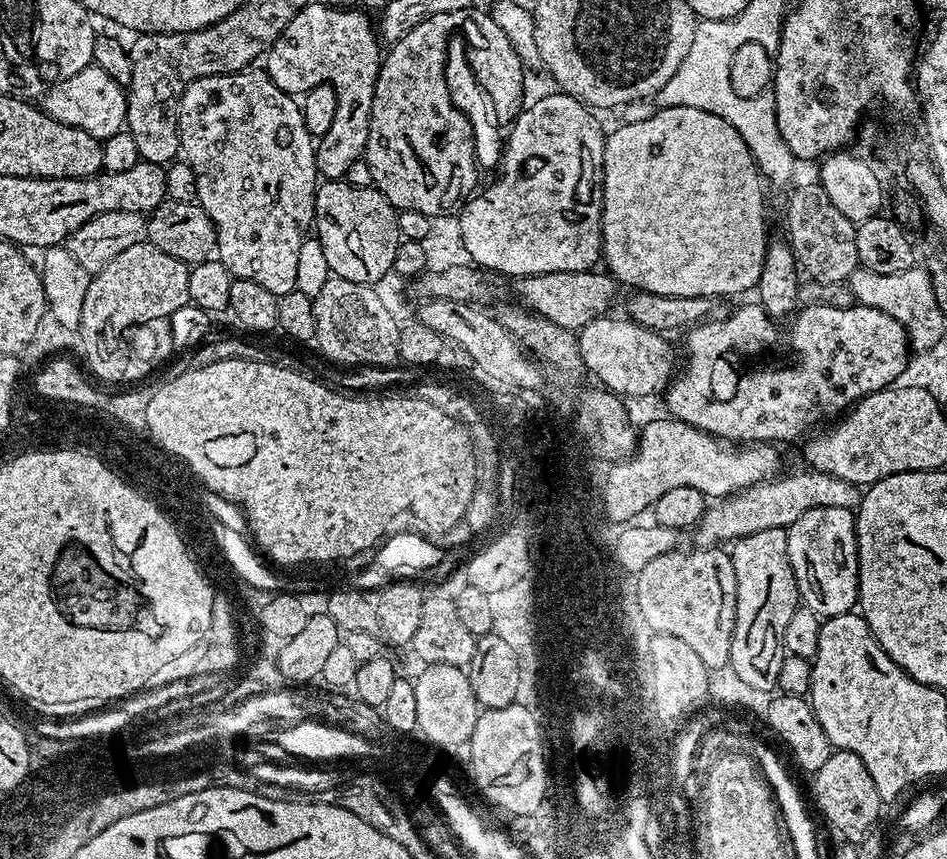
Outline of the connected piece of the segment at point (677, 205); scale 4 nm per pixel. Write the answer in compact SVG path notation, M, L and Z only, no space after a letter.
M694 106L657 107L653 116L645 120L632 120L621 128L607 133L604 141L604 205L602 206L602 264L605 269L621 284L629 284L629 289L663 296L678 298L698 298L699 296L736 296L739 292L748 292L757 287L762 274L762 262L770 243L768 224L764 221L764 188L756 159L750 154L746 142L718 114L698 110Z

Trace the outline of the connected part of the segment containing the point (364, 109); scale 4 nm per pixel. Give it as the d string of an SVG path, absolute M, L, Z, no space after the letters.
M316 2L308 3L267 49L266 71L274 86L289 94L303 94L319 84L330 84L338 97L334 123L316 142L316 171L324 180L345 179L350 166L364 155L381 59L382 44L366 13Z

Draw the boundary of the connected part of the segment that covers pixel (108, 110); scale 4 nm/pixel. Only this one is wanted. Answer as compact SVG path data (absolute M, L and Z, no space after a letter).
M91 63L78 70L74 78L66 78L49 88L42 97L42 107L50 118L78 130L86 130L95 140L104 141L118 134L125 127L128 118L128 97L125 89L106 70Z

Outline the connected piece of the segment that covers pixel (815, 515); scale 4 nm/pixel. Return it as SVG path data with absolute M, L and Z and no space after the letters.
M822 506L818 510L806 510L798 522L786 529L788 557L794 570L796 589L800 591L803 607L814 610L821 618L837 616L853 611L860 599L860 555L856 545L856 517L853 509L842 506Z

